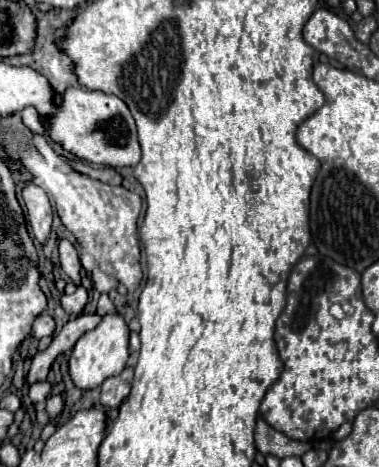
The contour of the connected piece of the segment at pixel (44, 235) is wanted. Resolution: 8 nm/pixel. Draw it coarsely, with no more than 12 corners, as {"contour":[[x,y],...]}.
{"contour":[[24,184],[28,220],[44,244],[52,226],[50,200],[40,186]]}

